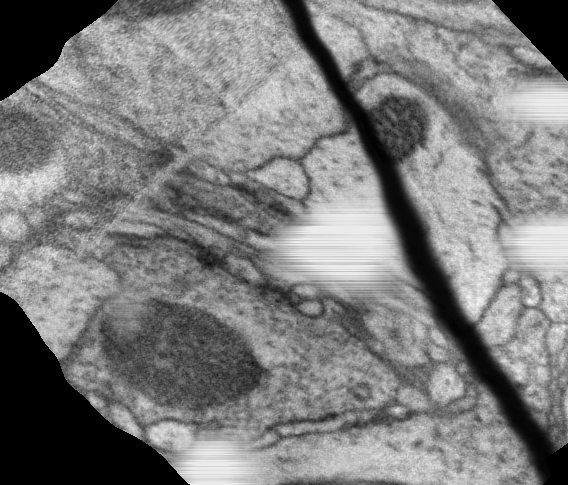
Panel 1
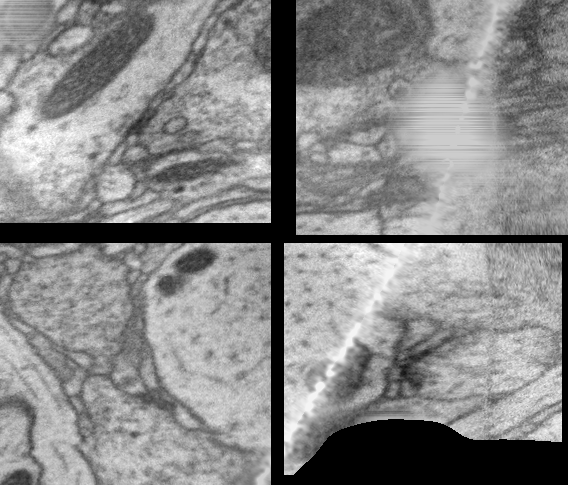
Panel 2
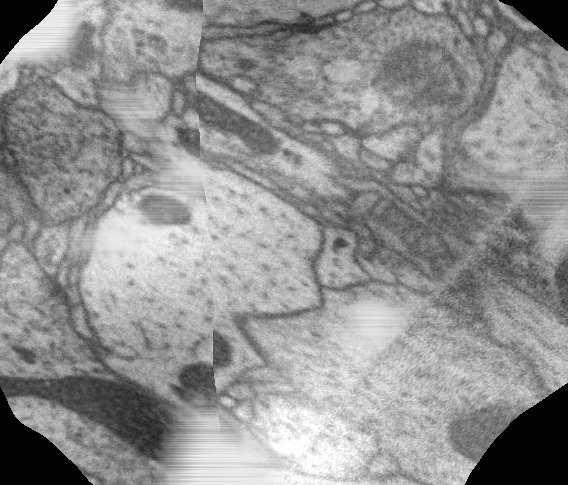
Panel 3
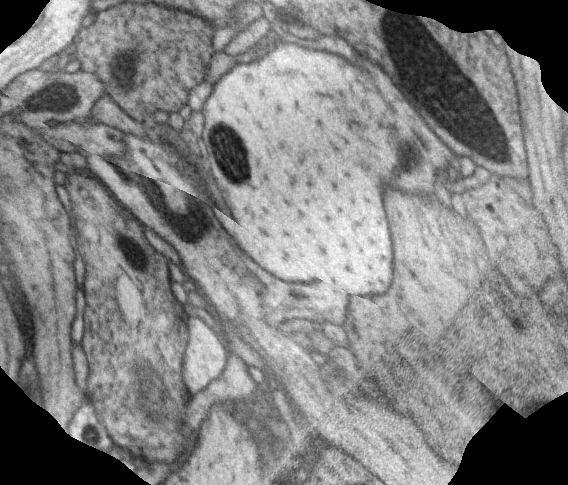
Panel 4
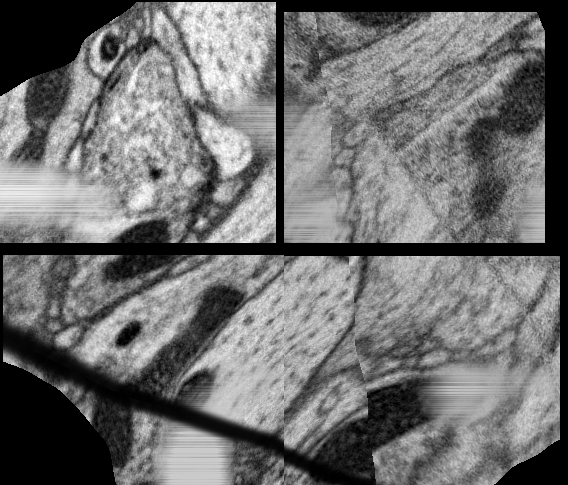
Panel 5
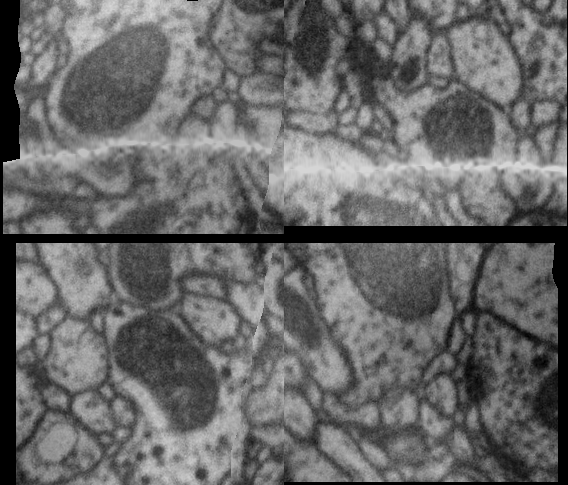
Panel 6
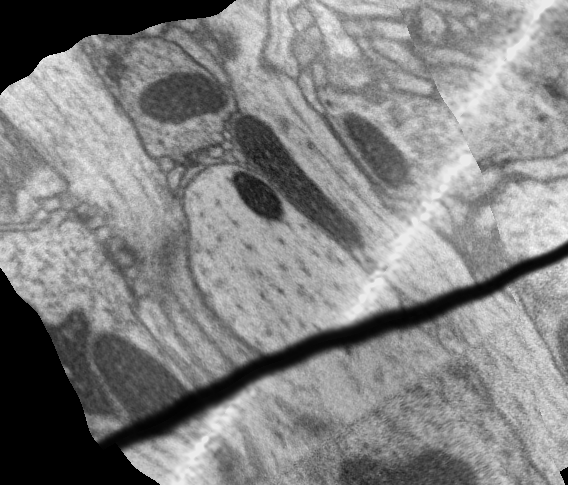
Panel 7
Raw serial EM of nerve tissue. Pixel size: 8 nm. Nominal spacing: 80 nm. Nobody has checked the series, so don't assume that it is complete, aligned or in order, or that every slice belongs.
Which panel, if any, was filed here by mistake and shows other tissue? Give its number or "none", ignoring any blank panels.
6

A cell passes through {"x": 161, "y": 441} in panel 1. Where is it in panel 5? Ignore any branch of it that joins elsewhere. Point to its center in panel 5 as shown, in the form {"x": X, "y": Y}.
{"x": 105, "y": 51}

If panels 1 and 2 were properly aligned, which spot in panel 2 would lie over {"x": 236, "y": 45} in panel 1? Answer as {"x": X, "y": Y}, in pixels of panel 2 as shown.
{"x": 536, "y": 263}

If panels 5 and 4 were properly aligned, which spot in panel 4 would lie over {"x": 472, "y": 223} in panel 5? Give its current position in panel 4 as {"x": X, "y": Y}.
{"x": 502, "y": 293}

